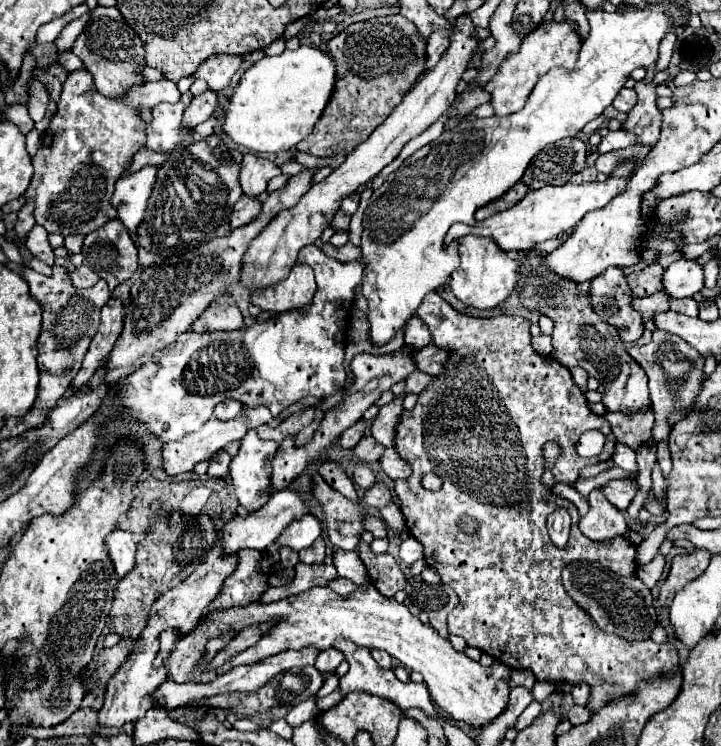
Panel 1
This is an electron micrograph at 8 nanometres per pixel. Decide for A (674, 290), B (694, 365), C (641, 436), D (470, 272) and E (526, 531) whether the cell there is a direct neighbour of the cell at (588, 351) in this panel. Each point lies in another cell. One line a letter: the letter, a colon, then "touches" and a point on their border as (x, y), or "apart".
A: apart
B: touches (645, 375)
C: touches (627, 414)
D: touches (518, 273)
E: touches (560, 363)

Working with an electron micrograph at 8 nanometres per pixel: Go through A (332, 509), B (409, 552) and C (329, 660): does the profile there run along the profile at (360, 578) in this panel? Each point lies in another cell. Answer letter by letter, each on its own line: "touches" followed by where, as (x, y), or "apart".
A: touches (348, 550)
B: apart
C: apart

